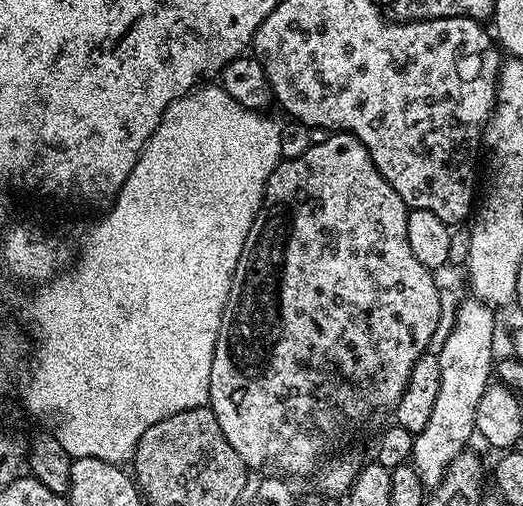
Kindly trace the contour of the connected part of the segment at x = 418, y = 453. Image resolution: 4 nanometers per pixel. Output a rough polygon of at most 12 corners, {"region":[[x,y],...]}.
{"region":[[455,308],[441,390],[411,464],[428,489],[476,434],[493,379],[492,308]]}

